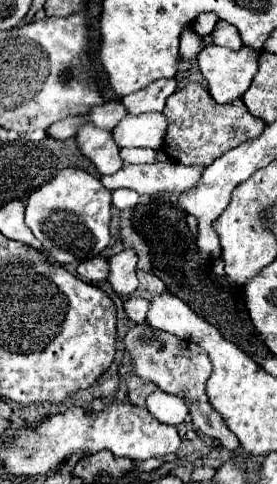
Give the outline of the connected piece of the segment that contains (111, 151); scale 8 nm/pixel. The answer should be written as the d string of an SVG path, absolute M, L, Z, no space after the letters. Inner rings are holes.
M84 123L76 133L78 147L82 153L96 165L102 175L112 175L122 167L122 159L118 155L118 145L114 145L112 133L98 129L90 123Z

